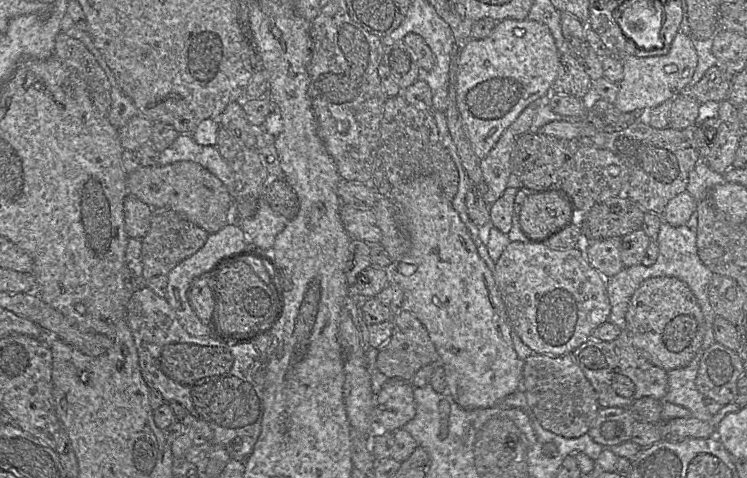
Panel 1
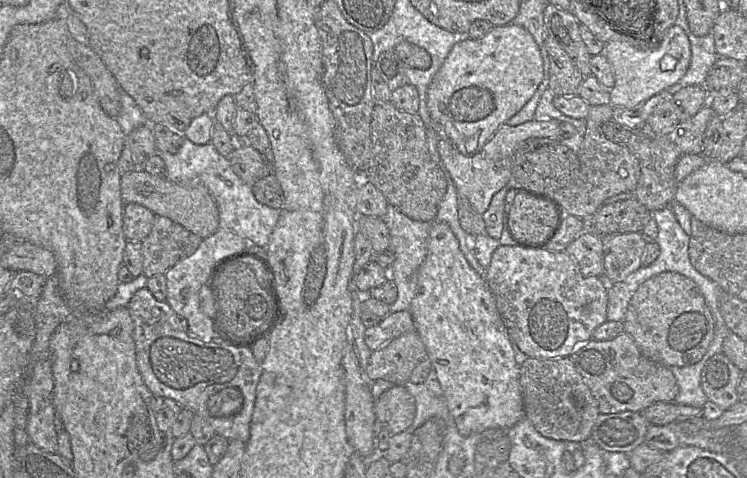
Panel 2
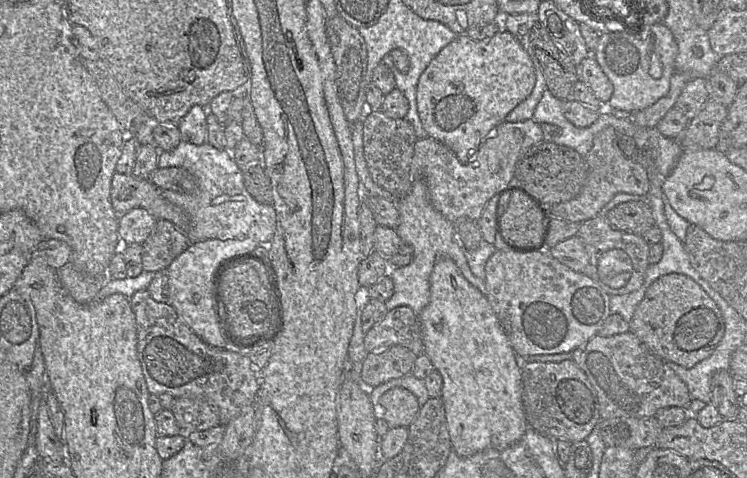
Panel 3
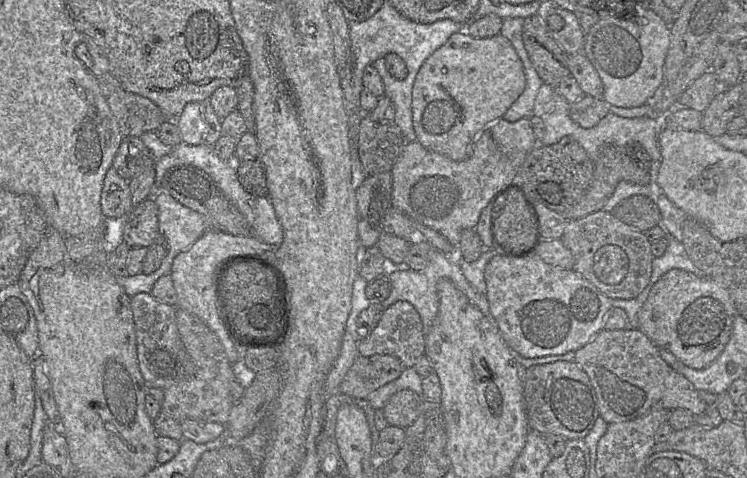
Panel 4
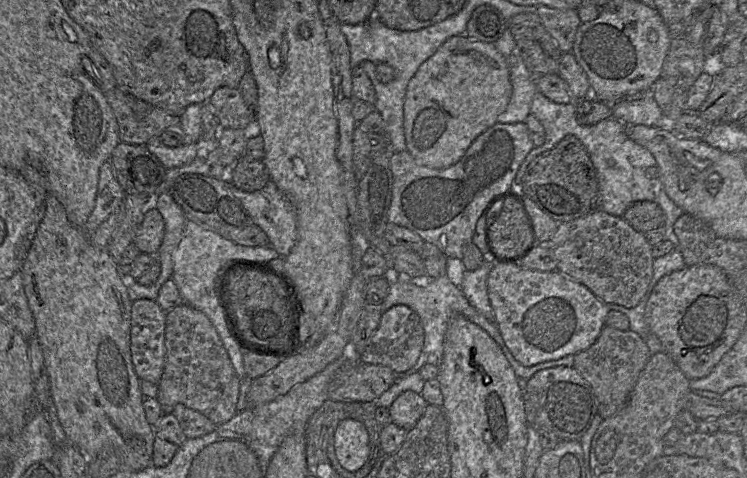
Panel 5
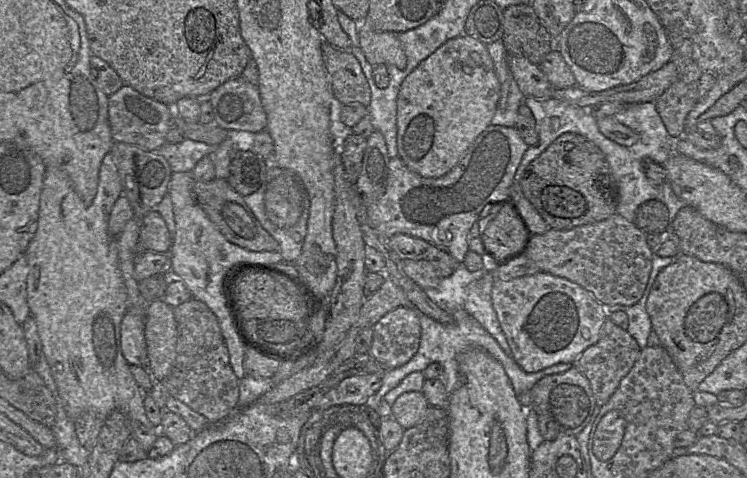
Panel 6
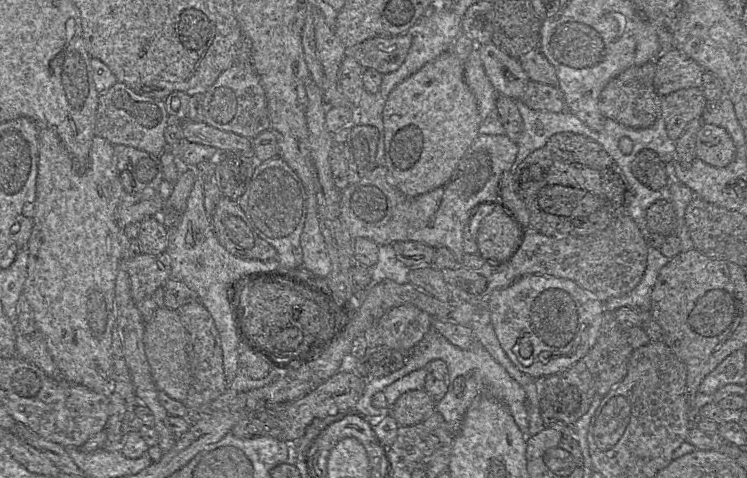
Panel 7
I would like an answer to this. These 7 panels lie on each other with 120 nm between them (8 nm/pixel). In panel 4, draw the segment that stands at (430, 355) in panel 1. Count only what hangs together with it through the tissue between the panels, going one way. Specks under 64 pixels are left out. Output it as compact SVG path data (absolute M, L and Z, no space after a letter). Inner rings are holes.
M359 355L341 381L338 392L367 399L370 393L398 378L404 368L407 367L392 355Z

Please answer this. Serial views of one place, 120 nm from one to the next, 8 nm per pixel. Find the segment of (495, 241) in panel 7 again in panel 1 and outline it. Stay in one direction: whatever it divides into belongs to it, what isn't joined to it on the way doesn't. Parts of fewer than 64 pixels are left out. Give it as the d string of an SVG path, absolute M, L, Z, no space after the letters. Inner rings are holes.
M560 191L529 193L522 203L519 223L529 241L542 239L572 215L572 204Z

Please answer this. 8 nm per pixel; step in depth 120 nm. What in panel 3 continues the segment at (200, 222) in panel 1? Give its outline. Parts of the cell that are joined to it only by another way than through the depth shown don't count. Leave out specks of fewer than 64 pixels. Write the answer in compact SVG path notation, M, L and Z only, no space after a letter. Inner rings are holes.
M113 174L110 202L117 216L122 216L133 208L143 208L156 220L168 220L182 231L186 232L189 225L188 215L163 198L160 190L150 180L136 178L132 174Z

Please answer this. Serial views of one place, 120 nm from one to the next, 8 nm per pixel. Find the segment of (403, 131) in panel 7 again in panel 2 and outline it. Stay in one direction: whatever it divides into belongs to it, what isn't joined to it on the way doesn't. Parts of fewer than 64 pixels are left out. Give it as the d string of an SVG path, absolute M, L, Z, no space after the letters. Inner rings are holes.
M510 23L495 26L479 39L459 38L427 90L427 108L431 119L443 128L448 138L466 156L478 153L498 128L515 115L533 96L544 79L544 63L533 36L525 28Z

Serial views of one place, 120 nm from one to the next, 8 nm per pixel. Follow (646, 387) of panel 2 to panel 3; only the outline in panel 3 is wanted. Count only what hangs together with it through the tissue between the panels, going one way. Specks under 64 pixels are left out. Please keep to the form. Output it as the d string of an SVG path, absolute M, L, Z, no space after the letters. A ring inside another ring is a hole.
M630 330L613 336L597 334L572 355L596 391L601 419L654 417L659 409L686 408L691 401L685 383Z

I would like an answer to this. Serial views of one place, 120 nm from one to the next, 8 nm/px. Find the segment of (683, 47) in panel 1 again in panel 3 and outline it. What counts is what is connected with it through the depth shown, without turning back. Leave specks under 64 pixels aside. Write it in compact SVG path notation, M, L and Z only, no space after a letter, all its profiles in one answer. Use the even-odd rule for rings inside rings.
M663 23L653 24L646 38L640 38L638 34L626 30L600 34L596 50L590 55L595 57L613 84L613 93L608 102L604 103L604 108L635 113L653 105L669 92L671 77L675 72L677 54L678 46L674 36Z

